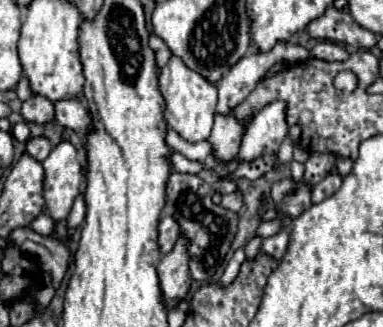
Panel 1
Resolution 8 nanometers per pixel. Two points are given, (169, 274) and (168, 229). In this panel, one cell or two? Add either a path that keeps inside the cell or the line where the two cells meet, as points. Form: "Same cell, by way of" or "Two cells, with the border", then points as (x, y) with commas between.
Two cells, with the border (161, 255), (168, 254), (174, 248), (174, 244), (178, 241), (181, 233)

